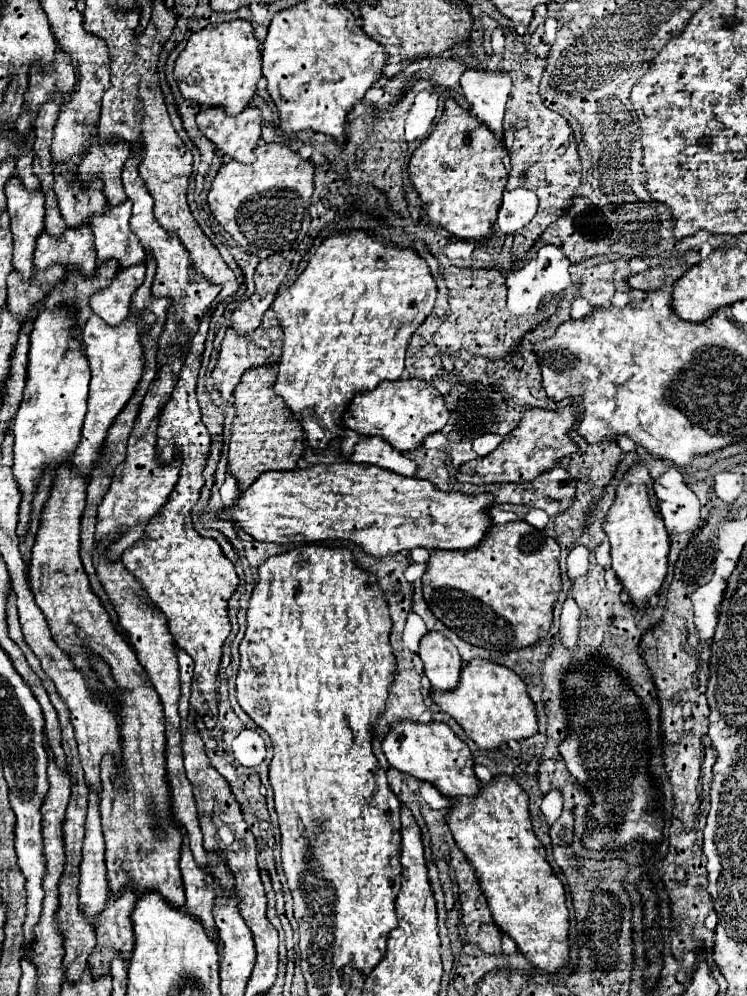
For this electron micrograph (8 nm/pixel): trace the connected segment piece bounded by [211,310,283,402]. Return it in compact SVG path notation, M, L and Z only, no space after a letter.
M267 310L265 316L263 316L263 322L261 326L251 332L251 334L245 334L245 336L239 336L235 334L231 328L227 330L223 342L221 342L221 350L219 350L219 356L217 356L217 364L211 372L211 378L221 394L221 398L227 402L235 390L235 386L239 384L241 376L251 370L251 368L259 368L259 366L269 366L271 362L277 362L279 360L279 352L281 352L281 328L279 328L279 322L275 320L275 312L273 310Z

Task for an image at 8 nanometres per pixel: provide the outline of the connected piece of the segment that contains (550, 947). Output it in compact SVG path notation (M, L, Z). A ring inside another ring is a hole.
M497 776L481 786L477 798L453 798L447 824L475 868L495 924L515 940L519 952L535 968L557 972L567 964L571 946L567 898L561 880L545 860L543 844L533 834L527 806L529 798L523 788L509 776Z

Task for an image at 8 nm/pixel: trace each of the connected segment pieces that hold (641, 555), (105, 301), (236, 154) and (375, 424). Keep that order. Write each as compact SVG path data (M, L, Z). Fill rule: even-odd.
M633 466L617 486L615 502L605 518L605 534L611 542L611 568L635 608L645 608L659 594L667 576L669 536L659 520L653 480L645 466Z
M145 264L139 268L127 268L127 272L117 272L115 282L107 286L107 290L99 290L93 300L91 308L97 316L101 316L107 324L121 324L129 318L131 296L145 280Z
M247 106L241 114L227 116L223 108L203 108L197 114L197 128L225 156L251 164L255 160L253 148L261 136L261 110Z
M409 378L395 382L381 382L375 390L363 392L363 396L355 398L347 412L343 414L345 426L363 434L363 436L381 436L395 450L409 452L423 444L427 434L435 434L443 430L447 424L449 410L445 408L443 396L427 382Z

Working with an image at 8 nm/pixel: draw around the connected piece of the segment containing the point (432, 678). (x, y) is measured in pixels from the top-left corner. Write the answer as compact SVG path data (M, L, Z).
M429 632L421 640L419 658L425 664L425 676L439 692L451 692L459 684L461 658L457 648L439 632Z

